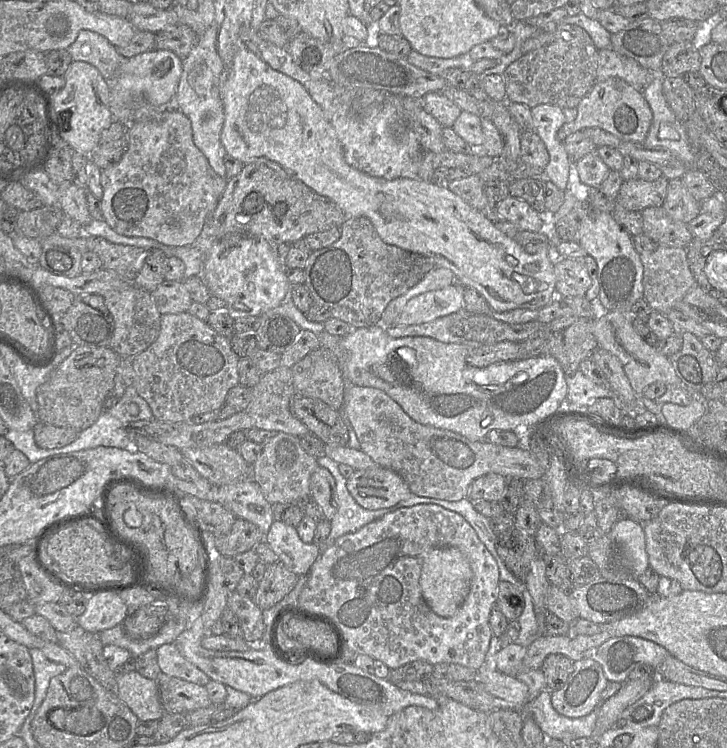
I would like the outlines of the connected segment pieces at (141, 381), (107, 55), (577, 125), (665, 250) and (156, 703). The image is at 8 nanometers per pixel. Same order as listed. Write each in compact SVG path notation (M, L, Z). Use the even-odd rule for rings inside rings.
M188 312L161 315L160 333L143 352L131 358L132 385L151 408L157 420L176 423L190 421L194 416L219 411L225 404L228 391L239 384L238 355L232 350L229 338L216 332L206 321Z
M81 30L66 50L72 61L93 65L109 82L116 77L117 70L127 60L105 37L90 30Z
M618 78L596 82L576 109L576 119L573 122L566 122L558 131L558 139L562 142L573 132L585 128L600 128L614 135L621 142L643 143L652 123L652 111L642 91Z
M657 245L653 251L640 253L643 265L644 299L653 311L667 315L696 283L689 266L686 248Z
M137 671L116 673L117 695L140 721L159 720L165 714L158 685Z

